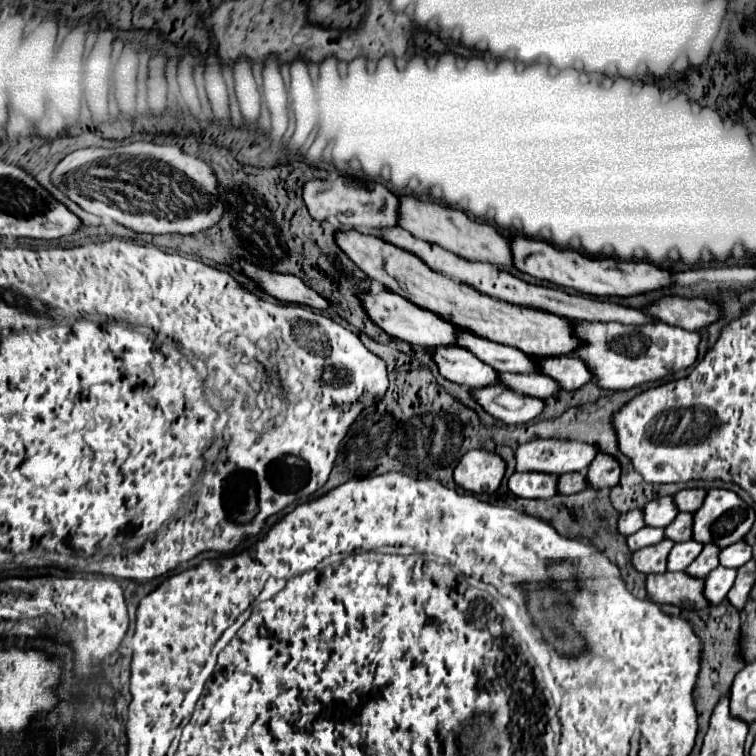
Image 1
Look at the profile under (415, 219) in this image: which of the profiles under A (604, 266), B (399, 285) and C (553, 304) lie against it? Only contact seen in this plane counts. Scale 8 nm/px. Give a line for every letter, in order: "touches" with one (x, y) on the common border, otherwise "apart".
A: touches (510, 250)
B: apart
C: touches (449, 250)

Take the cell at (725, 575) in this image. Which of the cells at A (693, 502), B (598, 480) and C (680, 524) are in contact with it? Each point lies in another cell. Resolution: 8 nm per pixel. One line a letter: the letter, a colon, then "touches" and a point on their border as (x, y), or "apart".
A: apart
B: apart
C: apart

